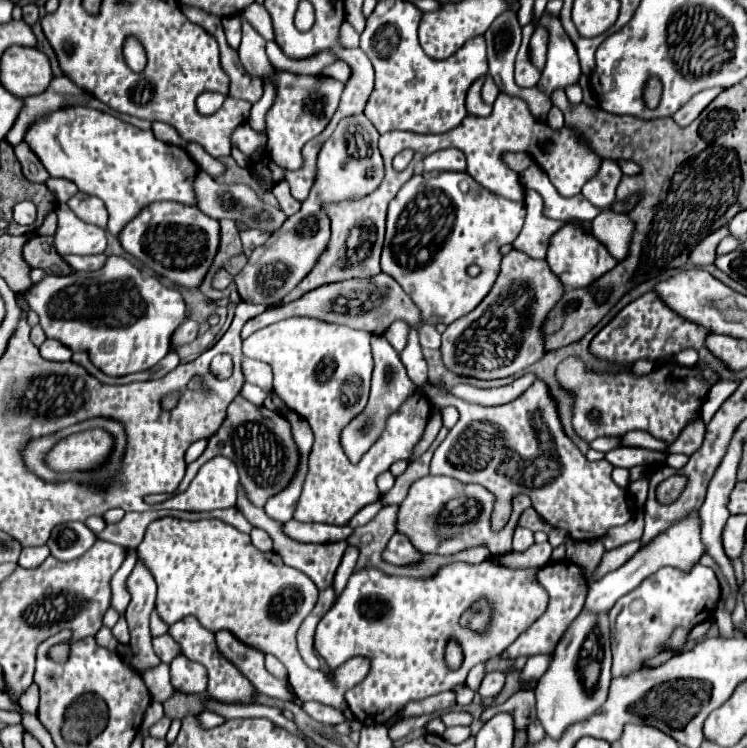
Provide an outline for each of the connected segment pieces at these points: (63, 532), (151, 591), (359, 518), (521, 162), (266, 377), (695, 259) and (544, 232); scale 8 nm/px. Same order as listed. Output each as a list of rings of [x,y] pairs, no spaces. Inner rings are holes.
[[[65,522],[51,530],[47,546],[51,550],[51,556],[69,562],[83,556],[93,546],[95,540],[97,536],[83,522]]]
[[[137,560],[133,572],[127,578],[127,590],[131,594],[131,604],[125,612],[129,632],[131,632],[131,650],[133,660],[129,660],[129,666],[137,672],[141,672],[147,666],[155,666],[161,660],[155,656],[151,648],[151,634],[149,634],[149,614],[155,606],[155,578],[151,570]]]
[[[377,500],[377,502],[373,502],[373,504],[367,504],[365,508],[361,508],[353,518],[351,518],[351,522],[349,522],[349,526],[351,528],[359,528],[359,526],[365,526],[369,520],[373,520],[375,516],[377,516],[377,512],[383,508],[383,502],[381,500]]]
[[[509,154],[507,156],[507,164],[509,164],[509,168],[513,168],[517,174],[521,174],[523,170],[527,170],[531,164],[535,164],[533,162],[533,158],[529,156],[529,154]]]
[[[243,358],[243,372],[245,372],[247,382],[263,388],[265,392],[271,392],[271,388],[273,388],[273,370],[271,370],[269,364]]]
[[[727,228],[703,238],[703,242],[699,242],[699,246],[695,246],[695,250],[691,252],[691,264],[695,266],[709,266],[715,262],[715,248],[719,244],[721,238],[727,236]]]
[[[525,190],[525,208],[527,220],[513,246],[523,250],[525,254],[531,254],[531,258],[545,258],[547,238],[551,238],[551,234],[559,230],[563,221],[551,220],[543,214],[543,198],[535,190]]]

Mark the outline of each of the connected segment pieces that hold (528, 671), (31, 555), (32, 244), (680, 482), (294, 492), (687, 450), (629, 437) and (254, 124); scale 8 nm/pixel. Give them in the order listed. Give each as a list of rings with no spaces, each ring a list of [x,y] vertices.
[[[535,654],[535,656],[529,656],[525,668],[519,672],[519,684],[531,682],[531,680],[537,682],[547,672],[547,666],[549,664],[551,664],[551,654]]]
[[[35,546],[35,548],[23,548],[21,558],[19,558],[19,566],[21,568],[37,568],[45,558],[49,556],[47,546]]]
[[[33,236],[29,238],[27,246],[23,248],[23,258],[31,268],[41,268],[47,274],[59,274],[69,276],[75,270],[63,262],[63,256],[57,254],[53,246],[53,236]]]
[[[683,474],[669,476],[655,490],[657,502],[661,502],[661,504],[673,504],[681,496],[681,492],[685,490],[685,486],[687,486],[687,476],[683,476]]]
[[[295,478],[295,482],[287,486],[289,490],[283,490],[283,494],[275,494],[275,498],[269,498],[265,506],[267,514],[279,522],[289,522],[297,508],[301,486],[303,486],[303,478]]]
[[[697,416],[695,420],[691,420],[683,430],[681,434],[677,436],[677,440],[671,444],[671,448],[667,450],[669,454],[673,452],[683,452],[687,456],[691,456],[695,450],[701,448],[705,440],[705,422],[701,416]]]
[[[643,430],[639,432],[627,432],[623,434],[623,446],[639,446],[639,448],[649,448],[649,450],[667,450],[669,444],[665,440],[657,440]]]
[[[265,80],[265,94],[257,104],[253,104],[253,110],[251,110],[251,116],[249,116],[249,126],[253,130],[263,130],[265,132],[265,112],[269,110],[273,98],[275,98],[275,88],[271,86],[271,82]]]

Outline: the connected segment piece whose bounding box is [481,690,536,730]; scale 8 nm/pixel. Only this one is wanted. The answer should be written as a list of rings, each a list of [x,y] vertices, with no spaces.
[[[518,690],[501,705],[487,707],[481,715],[484,723],[500,711],[513,712],[515,728],[527,730],[528,725],[536,719],[536,699],[532,690]]]

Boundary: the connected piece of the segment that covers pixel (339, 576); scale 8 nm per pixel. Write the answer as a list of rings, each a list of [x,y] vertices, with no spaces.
[[[349,545],[346,549],[341,564],[335,573],[333,580],[333,589],[338,598],[344,590],[351,574],[354,571],[359,557],[359,550],[356,546]]]

